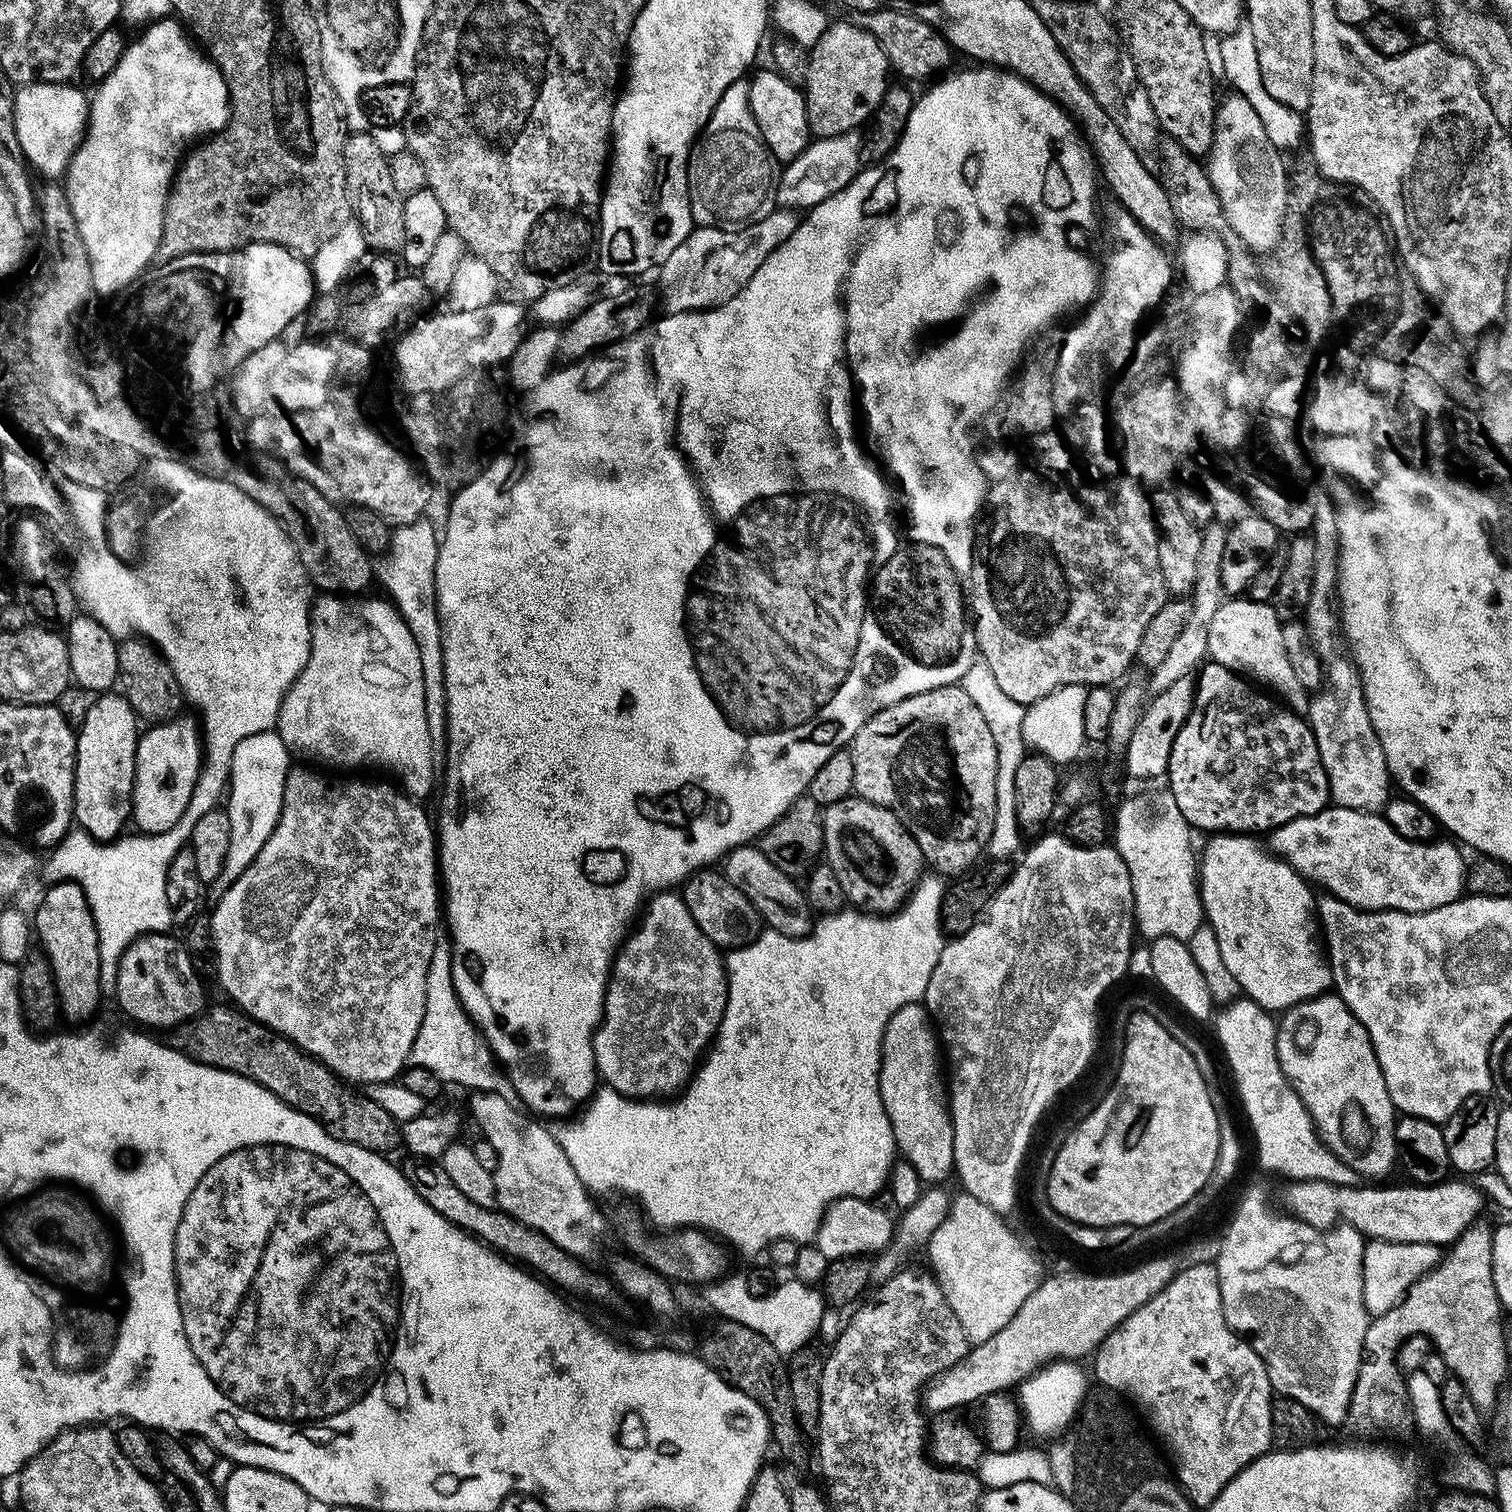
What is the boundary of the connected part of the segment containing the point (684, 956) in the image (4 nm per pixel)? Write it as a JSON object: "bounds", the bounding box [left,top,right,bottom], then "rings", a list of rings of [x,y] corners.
{"bounds":[592,890,728,1098],"rings":[[[665,890],[655,893],[643,905],[642,915],[639,917],[635,928],[631,935],[621,943],[616,954],[616,959],[612,961],[612,970],[608,977],[608,985],[604,991],[604,1015],[600,1017],[600,1024],[592,1036],[596,1071],[599,1079],[607,1087],[618,1090],[624,1096],[633,1098],[672,1098],[691,1080],[698,1061],[703,1057],[709,1045],[711,1045],[718,1026],[724,1017],[724,1006],[728,997],[726,964],[722,959],[721,949],[712,944],[710,938],[706,938],[706,934],[702,934],[702,930],[698,930],[694,918],[690,918],[690,912],[686,910],[683,895],[677,894],[675,891]]]}

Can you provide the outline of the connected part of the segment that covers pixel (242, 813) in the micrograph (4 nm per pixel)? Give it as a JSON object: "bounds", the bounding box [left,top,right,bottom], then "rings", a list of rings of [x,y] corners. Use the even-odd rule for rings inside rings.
{"bounds":[214,730,290,893],"rings":[[[274,730],[250,734],[250,738],[242,738],[242,742],[238,742],[232,755],[230,783],[226,789],[226,804],[228,800],[226,811],[230,818],[230,847],[226,850],[226,862],[214,882],[217,893],[225,892],[244,873],[246,866],[250,866],[250,862],[254,858],[258,858],[258,850],[262,850],[262,846],[266,846],[266,838],[270,838],[270,834],[274,834],[274,826],[278,822],[284,801],[286,778],[290,771],[288,760],[290,761],[288,748]]]}

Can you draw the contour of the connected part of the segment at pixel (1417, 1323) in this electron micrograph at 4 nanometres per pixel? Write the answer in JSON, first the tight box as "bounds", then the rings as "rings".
{"bounds":[1364,1222,1510,1410],"rings":[[[1477,1222],[1450,1245],[1438,1264],[1404,1291],[1397,1307],[1369,1323],[1364,1347],[1392,1354],[1410,1335],[1431,1337],[1438,1356],[1440,1352],[1445,1366],[1452,1368],[1451,1375],[1470,1390],[1474,1406],[1488,1410],[1497,1403],[1508,1376],[1510,1353],[1504,1345],[1506,1330],[1500,1326],[1500,1316],[1492,1273],[1492,1228]]]}

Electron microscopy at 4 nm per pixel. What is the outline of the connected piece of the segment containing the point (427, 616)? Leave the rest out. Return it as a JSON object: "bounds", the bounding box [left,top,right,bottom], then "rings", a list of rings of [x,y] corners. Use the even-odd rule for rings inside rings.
{"bounds":[387,518,446,750],"rings":[[[421,518],[412,524],[399,525],[392,533],[392,542],[387,555],[392,556],[396,567],[396,596],[394,603],[400,609],[418,642],[418,655],[422,658],[422,686],[426,693],[426,726],[430,730],[433,749],[440,750],[446,744],[446,690],[444,689],[444,655],[442,642],[444,634],[440,610],[436,607],[436,563],[442,540],[438,528]]]}

